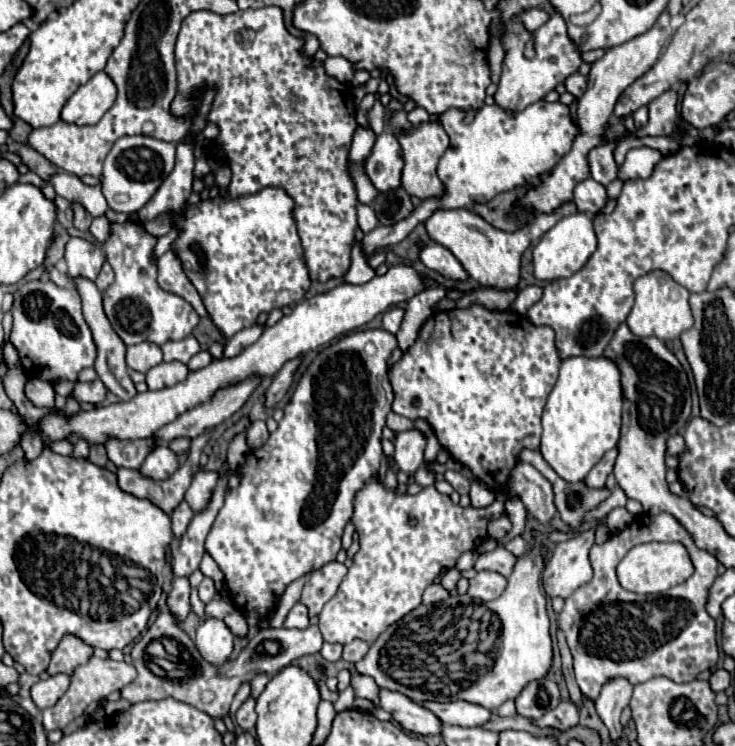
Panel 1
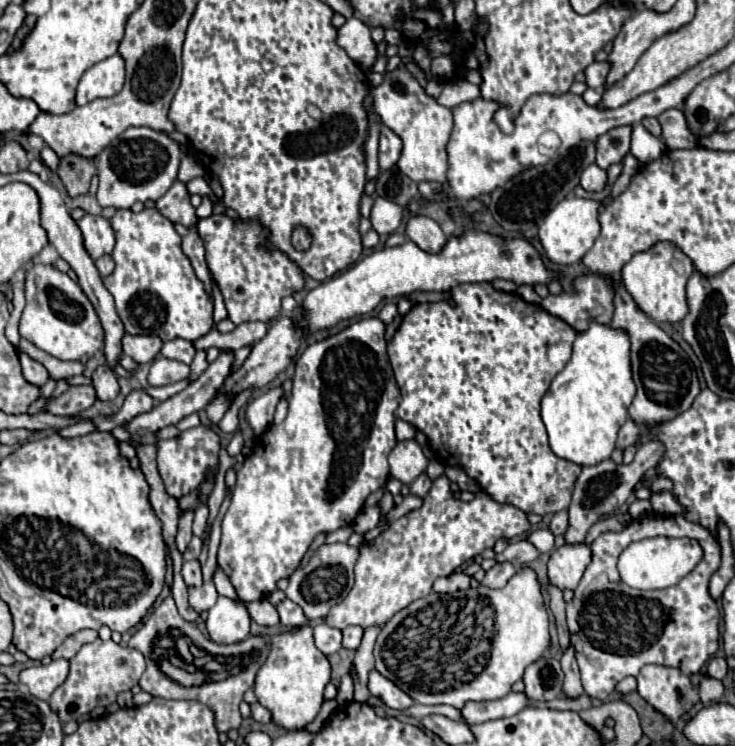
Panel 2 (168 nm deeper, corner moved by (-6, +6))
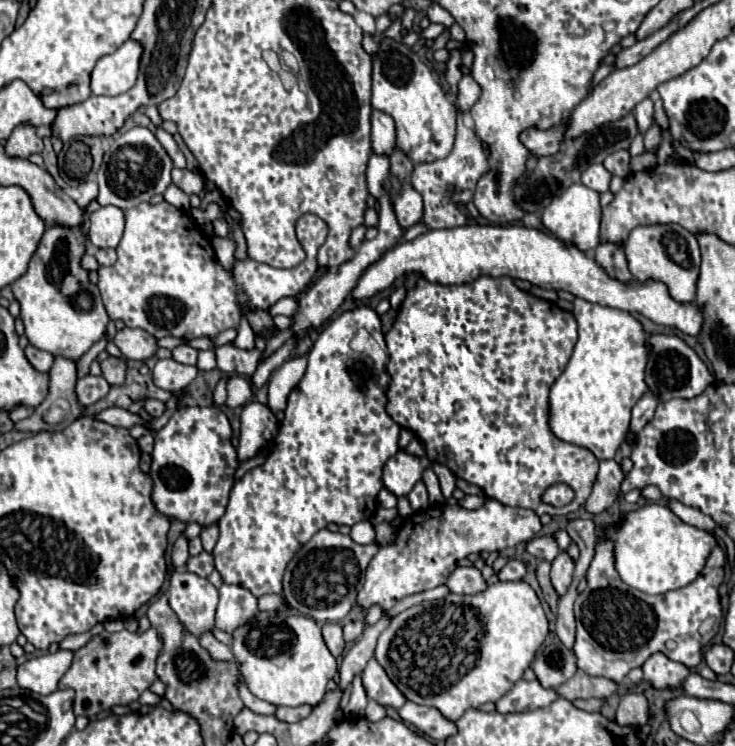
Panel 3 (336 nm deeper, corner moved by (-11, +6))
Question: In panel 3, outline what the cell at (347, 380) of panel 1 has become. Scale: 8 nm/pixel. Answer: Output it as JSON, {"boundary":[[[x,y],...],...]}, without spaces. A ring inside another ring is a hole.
{"boundary":[[[357,306],[353,310],[347,310],[347,312],[341,312],[337,318],[333,318],[325,330],[319,334],[319,338],[315,340],[311,352],[309,352],[309,362],[307,362],[307,370],[301,378],[301,382],[293,388],[293,392],[289,394],[289,404],[285,408],[285,420],[281,422],[279,426],[279,434],[275,436],[275,446],[273,446],[273,452],[269,454],[269,458],[265,460],[265,464],[261,466],[255,466],[253,470],[245,472],[245,476],[241,480],[235,482],[233,490],[231,490],[231,498],[229,498],[229,504],[227,504],[227,512],[225,516],[219,520],[219,540],[213,548],[213,558],[215,558],[215,568],[219,570],[223,582],[227,584],[243,584],[245,588],[249,588],[257,598],[263,596],[263,594],[281,594],[281,578],[283,578],[283,572],[285,572],[285,566],[287,562],[295,556],[295,552],[311,540],[311,536],[317,532],[317,530],[323,530],[329,522],[343,522],[347,526],[353,526],[361,520],[369,520],[375,510],[377,510],[377,494],[381,490],[381,470],[383,470],[383,464],[387,462],[387,458],[391,458],[393,454],[399,452],[399,424],[393,422],[393,418],[385,412],[385,402],[387,402],[387,396],[385,396],[385,390],[387,390],[387,380],[375,380],[373,376],[373,370],[371,366],[367,366],[361,358],[357,358],[353,354],[353,350],[349,348],[349,340],[353,338],[353,334],[359,330],[359,328],[365,328],[369,330],[371,336],[381,336],[381,322],[379,322],[379,316],[373,308],[369,306]]]}

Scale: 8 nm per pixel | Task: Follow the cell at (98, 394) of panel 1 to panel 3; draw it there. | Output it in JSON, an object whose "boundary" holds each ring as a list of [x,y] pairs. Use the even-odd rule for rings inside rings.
{"boundary":[[[109,356],[107,360],[101,362],[101,370],[103,370],[103,378],[111,386],[119,386],[119,384],[123,384],[125,372],[127,372],[125,358],[113,358],[113,356]]]}

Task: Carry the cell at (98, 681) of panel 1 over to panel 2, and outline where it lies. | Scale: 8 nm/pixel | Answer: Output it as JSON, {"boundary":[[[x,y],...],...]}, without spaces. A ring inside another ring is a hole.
{"boundary":[[[96,638],[92,644],[84,644],[82,650],[70,660],[70,674],[66,682],[52,694],[50,708],[58,714],[60,722],[78,720],[82,714],[92,712],[96,706],[108,706],[116,700],[118,692],[130,690],[144,674],[144,656],[134,648],[122,648],[112,640],[102,642]]]}

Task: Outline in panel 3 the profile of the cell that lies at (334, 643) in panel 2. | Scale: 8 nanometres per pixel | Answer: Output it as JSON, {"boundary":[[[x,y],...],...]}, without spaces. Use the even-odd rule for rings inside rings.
{"boundary":[[[325,624],[323,626],[323,638],[327,648],[335,658],[339,658],[345,650],[345,640],[343,640],[343,630],[339,624]]]}

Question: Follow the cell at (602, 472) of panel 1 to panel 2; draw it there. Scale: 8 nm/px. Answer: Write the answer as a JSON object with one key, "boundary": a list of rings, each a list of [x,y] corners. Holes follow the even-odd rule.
{"boundary":[[[626,420],[626,424],[620,428],[618,432],[618,440],[616,440],[616,448],[620,450],[626,450],[628,446],[632,446],[636,440],[638,440],[638,426],[632,422],[632,420]]]}

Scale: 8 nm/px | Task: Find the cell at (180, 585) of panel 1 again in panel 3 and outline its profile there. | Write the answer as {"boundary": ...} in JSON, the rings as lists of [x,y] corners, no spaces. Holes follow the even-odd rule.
{"boundary":[[[205,550],[199,556],[191,556],[189,562],[187,562],[187,570],[207,578],[213,572],[213,556],[209,552],[205,552]]]}

